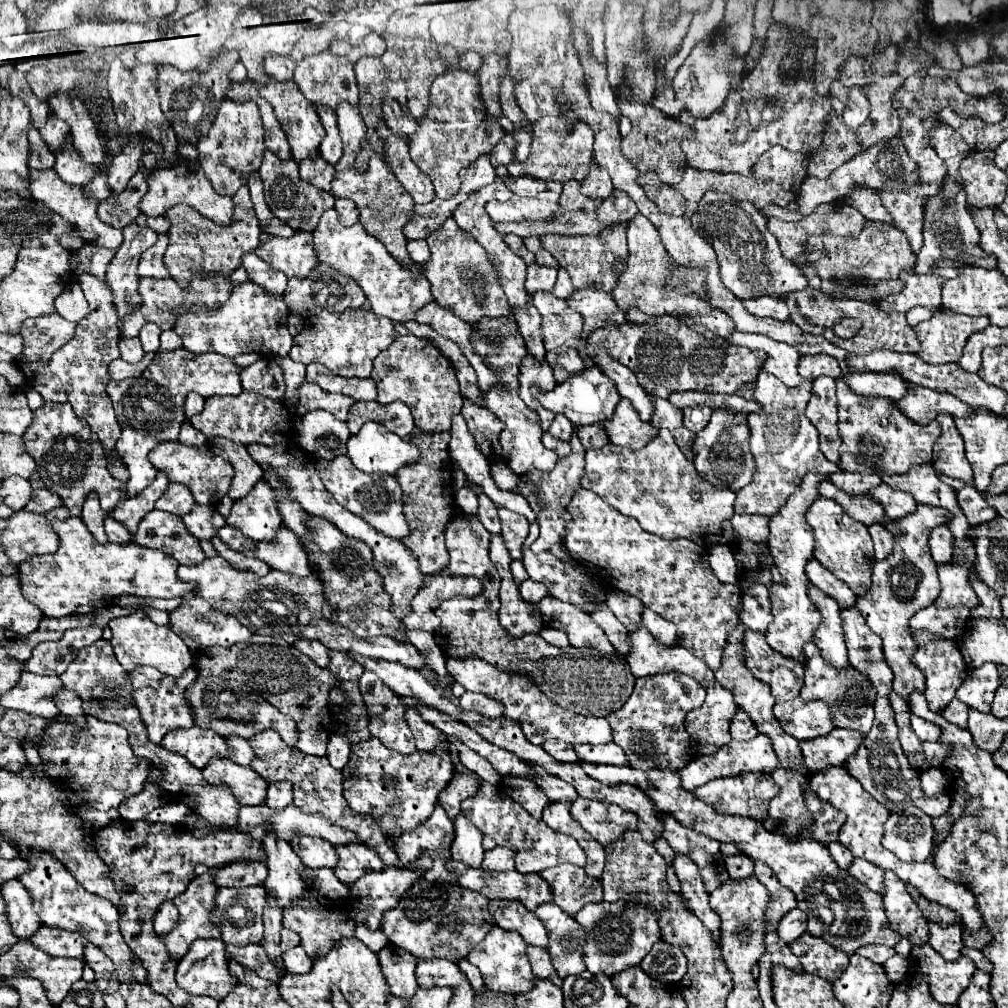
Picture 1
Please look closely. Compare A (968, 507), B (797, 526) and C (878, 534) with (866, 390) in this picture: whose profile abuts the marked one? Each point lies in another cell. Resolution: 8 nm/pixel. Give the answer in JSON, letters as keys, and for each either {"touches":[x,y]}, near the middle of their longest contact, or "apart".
{"A":"apart","B":"apart","C":"apart"}

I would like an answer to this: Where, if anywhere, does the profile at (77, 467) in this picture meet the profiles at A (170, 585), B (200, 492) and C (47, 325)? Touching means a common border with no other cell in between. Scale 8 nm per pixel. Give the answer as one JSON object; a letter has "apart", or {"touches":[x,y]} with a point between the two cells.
{"A":{"touches":[69,512]},"B":"apart","C":{"touches":[55,402]}}

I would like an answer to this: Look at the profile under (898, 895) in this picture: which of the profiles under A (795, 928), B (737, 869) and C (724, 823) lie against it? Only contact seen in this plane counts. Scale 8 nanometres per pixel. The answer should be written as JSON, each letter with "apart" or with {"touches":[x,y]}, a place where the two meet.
{"A":"apart","B":"apart","C":{"touches":[888,921]}}

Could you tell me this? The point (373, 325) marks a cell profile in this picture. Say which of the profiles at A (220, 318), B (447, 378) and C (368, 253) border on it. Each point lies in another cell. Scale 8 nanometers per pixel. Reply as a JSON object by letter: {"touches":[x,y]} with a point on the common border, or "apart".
{"A":{"touches":[291,345]},"B":{"touches":[379,353]},"C":{"touches":[379,315]}}

